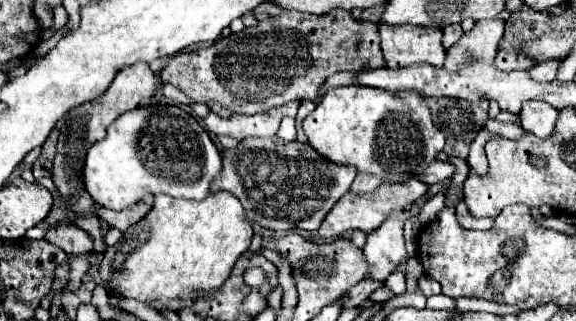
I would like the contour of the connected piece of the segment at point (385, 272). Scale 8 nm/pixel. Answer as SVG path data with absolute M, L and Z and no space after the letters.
M397 210L377 230L369 232L367 244L363 248L365 260L369 264L365 278L385 282L387 276L395 272L401 262L407 260L401 216L403 210Z

